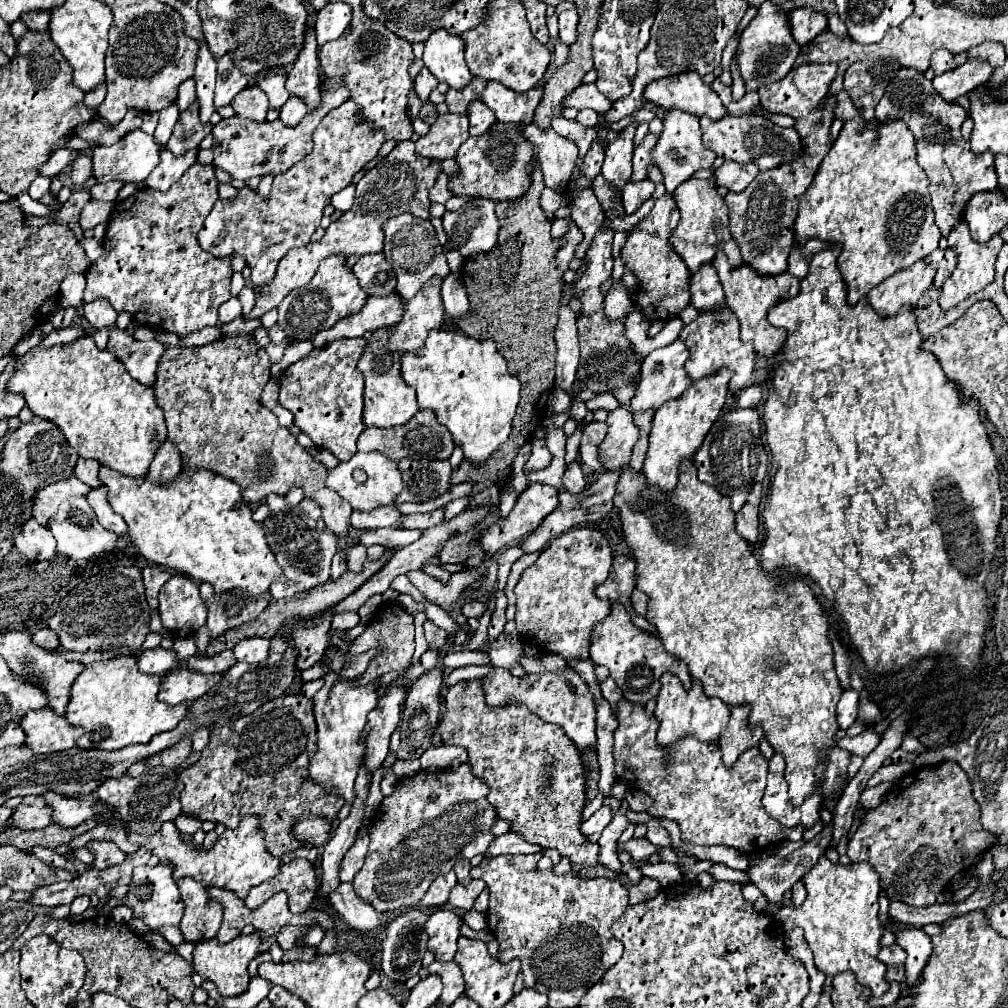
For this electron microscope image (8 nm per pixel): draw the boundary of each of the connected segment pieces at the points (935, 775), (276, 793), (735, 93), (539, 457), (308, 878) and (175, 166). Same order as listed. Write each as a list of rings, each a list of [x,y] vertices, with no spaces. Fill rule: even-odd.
[[[942,762],[932,768],[912,770],[896,780],[884,802],[864,812],[862,824],[848,842],[848,858],[874,866],[890,900],[900,900],[908,906],[930,906],[956,874],[970,870],[994,844],[998,844],[996,834],[984,832],[980,826],[980,806],[974,802],[970,778],[956,762]]]
[[[284,694],[266,704],[262,704],[252,714],[238,718],[236,722],[228,722],[228,726],[216,726],[210,730],[210,744],[202,750],[202,756],[196,764],[180,772],[180,780],[184,782],[184,790],[180,794],[182,812],[194,816],[198,820],[222,822],[226,828],[236,828],[242,814],[256,814],[264,818],[264,828],[268,834],[266,846],[268,852],[276,858],[284,854],[308,846],[300,842],[292,834],[292,822],[296,818],[304,818],[308,814],[320,814],[328,818],[328,822],[336,820],[338,810],[344,806],[342,798],[330,796],[316,786],[308,776],[310,756],[316,752],[316,722],[312,714],[312,700],[304,694]]]
[[[732,62],[732,66],[730,66],[730,70],[732,70],[732,76],[734,76],[734,84],[732,84],[732,102],[738,102],[738,100],[746,94],[746,90],[744,90],[744,82],[740,80],[740,74],[738,74],[734,62]]]
[[[532,442],[532,454],[528,458],[528,462],[524,464],[524,474],[528,476],[530,472],[538,472],[548,468],[548,464],[552,462],[552,454],[548,452],[544,442]]]
[[[296,858],[290,864],[282,864],[278,876],[270,878],[268,882],[262,882],[260,886],[254,886],[254,890],[248,892],[248,898],[244,902],[248,908],[256,908],[270,896],[274,896],[278,890],[286,890],[290,912],[298,914],[310,908],[310,902],[316,896],[316,888],[318,884],[314,866],[304,858]]]
[[[166,148],[160,150],[160,164],[150,172],[146,186],[154,190],[168,190],[192,164],[196,162],[196,150],[188,150],[182,156],[170,154]]]

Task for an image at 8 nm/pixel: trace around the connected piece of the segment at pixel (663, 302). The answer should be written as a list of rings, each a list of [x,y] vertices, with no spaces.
[[[664,194],[656,200],[652,212],[640,220],[632,234],[626,238],[626,244],[620,250],[620,258],[624,262],[624,270],[630,270],[638,282],[634,292],[634,304],[644,314],[646,320],[660,320],[666,322],[676,318],[690,302],[690,272],[684,266],[684,260],[674,252],[670,244],[670,236],[680,222],[680,210],[676,206],[674,194]]]

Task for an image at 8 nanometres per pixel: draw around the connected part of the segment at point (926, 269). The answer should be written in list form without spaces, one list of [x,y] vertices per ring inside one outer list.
[[[924,260],[914,262],[908,270],[900,270],[868,292],[868,302],[880,318],[896,316],[902,306],[916,306],[920,296],[932,286],[936,268]]]

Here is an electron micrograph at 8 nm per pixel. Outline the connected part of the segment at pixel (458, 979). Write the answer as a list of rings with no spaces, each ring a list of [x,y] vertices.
[[[432,962],[428,966],[428,972],[430,974],[438,974],[441,977],[444,987],[440,995],[440,1000],[446,1006],[450,1006],[464,992],[464,978],[462,978],[462,972],[456,966],[456,962],[446,962],[446,964]]]

